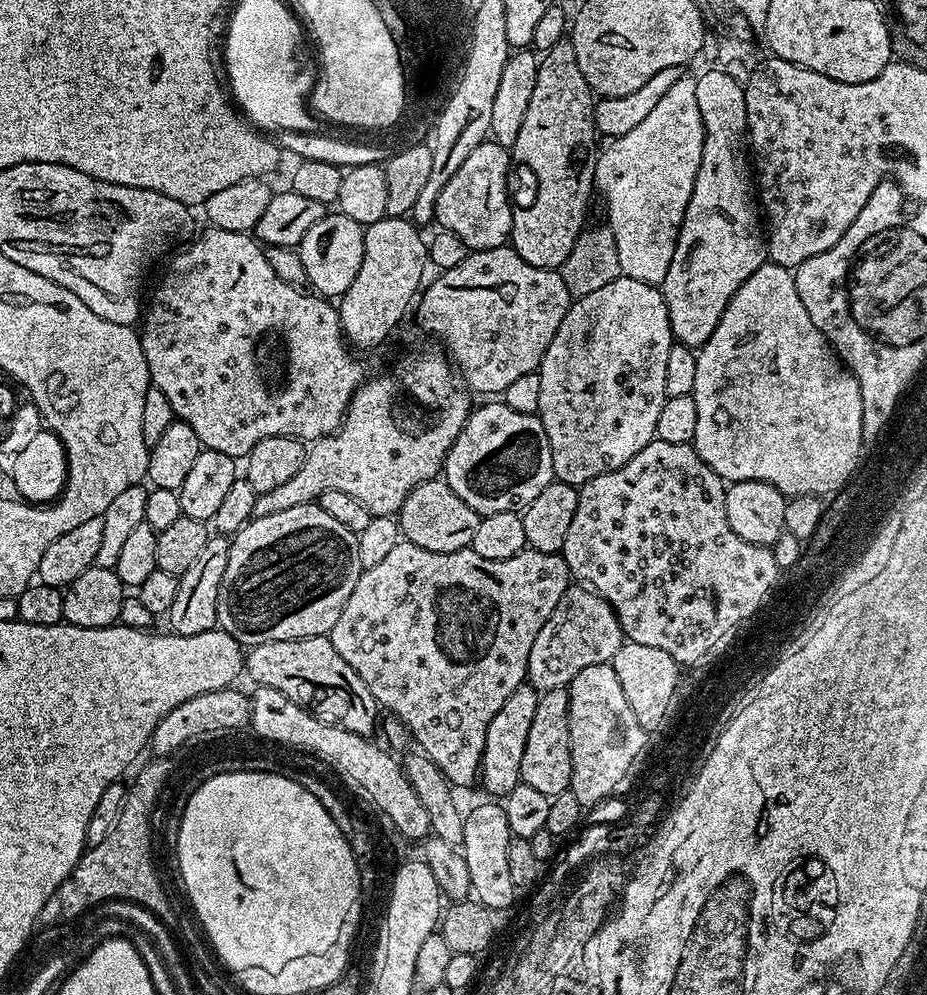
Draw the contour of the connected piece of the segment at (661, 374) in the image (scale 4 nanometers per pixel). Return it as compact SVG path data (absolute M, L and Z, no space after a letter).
M621 275L602 290L579 297L568 309L538 369L542 382L538 415L550 438L554 477L559 483L579 486L598 474L618 470L656 439L658 414L668 399L666 357L673 343L664 293L654 284Z

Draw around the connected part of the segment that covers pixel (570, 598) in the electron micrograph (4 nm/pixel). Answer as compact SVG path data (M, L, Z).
M569 586L558 606L554 606L554 614L546 618L546 626L538 630L534 646L530 646L527 683L541 693L564 688L571 684L578 670L609 663L625 640L620 620L607 600L587 586Z

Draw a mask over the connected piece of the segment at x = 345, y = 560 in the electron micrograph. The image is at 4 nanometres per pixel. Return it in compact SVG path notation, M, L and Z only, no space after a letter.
M319 503L290 506L290 510L282 510L279 514L266 514L248 521L245 528L239 528L230 540L230 554L226 562L226 574L222 574L222 586L218 586L218 610L216 622L219 631L230 634L241 646L265 644L266 642L282 642L283 640L297 640L311 636L328 636L334 622L338 622L338 614L342 614L342 606L346 606L346 598L350 598L350 590L354 590L354 582L358 582L362 571L360 564L360 544L357 533L346 530L342 522L330 518L326 510L320 508Z

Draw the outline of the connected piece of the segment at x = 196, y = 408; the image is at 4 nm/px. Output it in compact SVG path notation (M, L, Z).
M209 227L207 231L200 237L197 235L187 245L188 252L177 251L171 257L173 260L172 265L168 268L168 273L161 278L160 285L157 286L156 293L152 296L152 301L149 304L147 301L146 307L143 309L138 335L142 354L146 358L151 387L162 390L162 394L166 394L172 407L173 417L186 421L190 430L194 430L194 434L198 434L204 448L218 450L233 458L247 457L248 452L254 450L256 443L267 436L293 436L296 440L311 442L330 435L344 421L344 415L349 402L352 401L353 394L366 379L366 371L364 372L363 366L351 356L353 353L344 339L337 305L331 299L282 282L282 278L278 278L278 274L274 274L270 262L266 262L264 248L249 233L214 227Z

